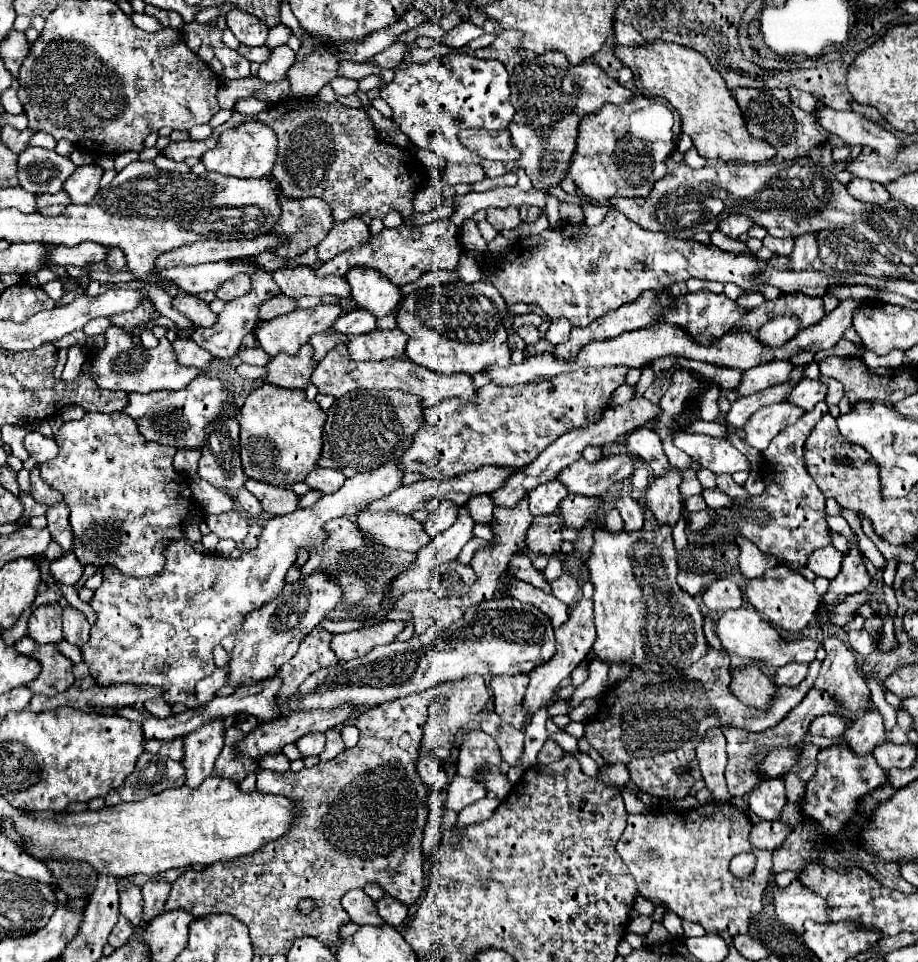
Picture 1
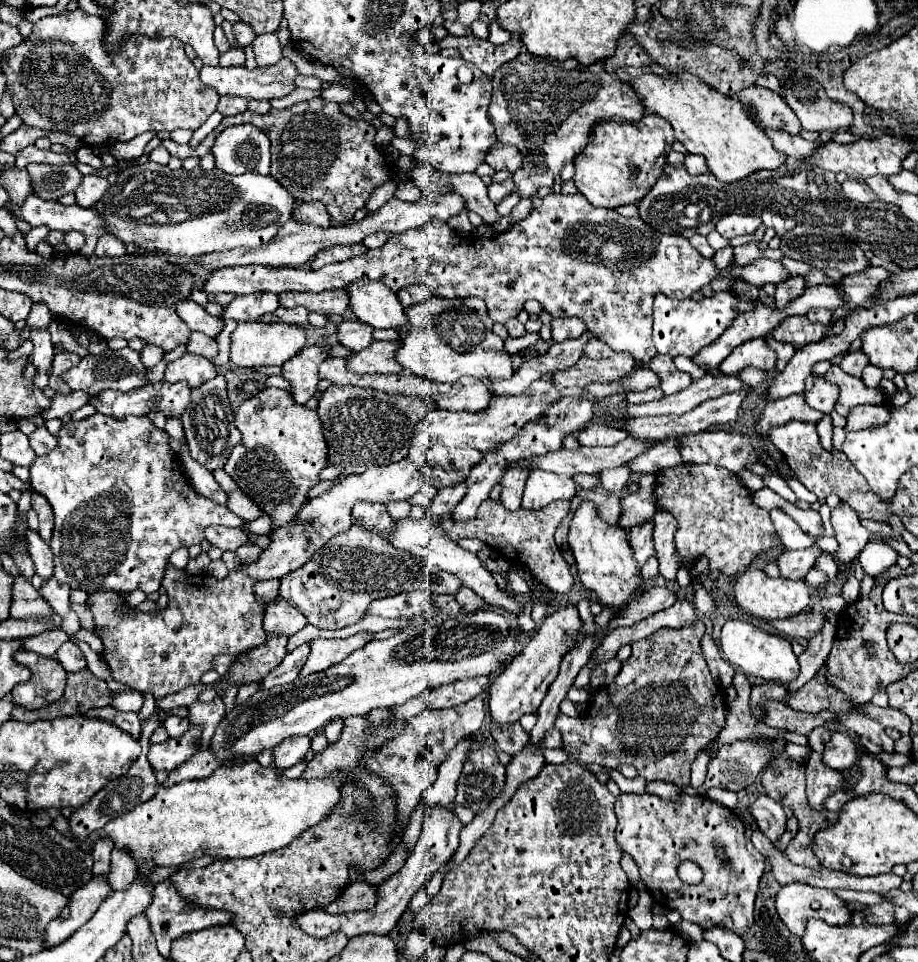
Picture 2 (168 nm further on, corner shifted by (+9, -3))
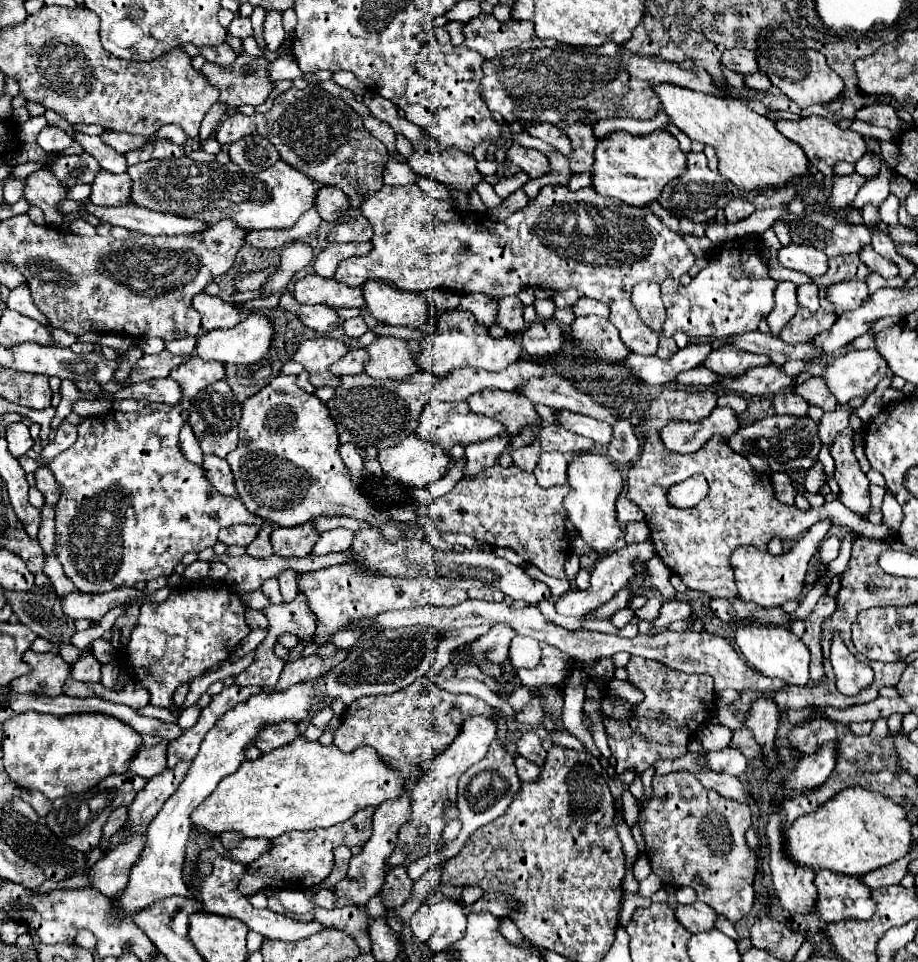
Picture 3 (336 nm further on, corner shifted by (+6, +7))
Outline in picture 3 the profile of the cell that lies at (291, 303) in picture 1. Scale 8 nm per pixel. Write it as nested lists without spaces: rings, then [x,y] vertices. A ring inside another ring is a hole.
[[[286,291],[282,297],[280,297],[280,305],[292,313],[298,315],[298,319],[314,329],[316,333],[330,333],[334,329],[338,329],[342,325],[342,319],[338,317],[336,309],[328,307],[328,305],[300,305],[298,301],[294,301],[292,293]]]

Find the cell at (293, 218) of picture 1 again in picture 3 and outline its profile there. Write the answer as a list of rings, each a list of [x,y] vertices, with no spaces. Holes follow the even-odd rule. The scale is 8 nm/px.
[[[324,187],[318,191],[316,209],[324,221],[336,221],[350,209],[350,201],[340,187]]]

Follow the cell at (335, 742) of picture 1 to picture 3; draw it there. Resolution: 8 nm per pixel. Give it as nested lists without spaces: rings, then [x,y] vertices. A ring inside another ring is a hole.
[[[322,707],[322,709],[318,709],[318,711],[314,711],[314,715],[310,717],[310,723],[312,725],[316,725],[316,727],[324,727],[324,725],[328,725],[330,723],[330,719],[332,719],[332,709],[330,707]]]

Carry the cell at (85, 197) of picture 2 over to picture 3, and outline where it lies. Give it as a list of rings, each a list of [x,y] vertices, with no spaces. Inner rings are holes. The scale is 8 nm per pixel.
[[[102,169],[92,183],[90,201],[94,205],[120,207],[130,203],[130,193],[132,193],[132,179],[128,173],[114,175]]]

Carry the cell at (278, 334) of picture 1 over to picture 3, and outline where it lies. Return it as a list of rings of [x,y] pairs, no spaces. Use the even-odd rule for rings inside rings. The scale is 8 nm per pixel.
[[[252,313],[230,329],[214,329],[200,335],[196,341],[196,355],[202,357],[204,361],[220,361],[224,365],[226,363],[252,365],[252,363],[258,363],[268,353],[272,337],[274,337],[274,329],[272,329],[270,319],[266,319],[264,315]]]

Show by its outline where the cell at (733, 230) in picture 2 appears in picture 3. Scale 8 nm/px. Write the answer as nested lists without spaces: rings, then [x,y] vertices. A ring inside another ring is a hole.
[[[734,199],[724,207],[726,213],[726,221],[728,223],[738,223],[742,219],[748,219],[754,213],[754,205],[750,201],[742,201],[742,199]]]

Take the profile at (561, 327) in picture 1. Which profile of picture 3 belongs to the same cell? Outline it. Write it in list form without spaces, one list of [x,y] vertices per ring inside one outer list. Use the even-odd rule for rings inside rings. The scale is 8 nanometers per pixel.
[[[580,297],[578,303],[574,305],[574,313],[576,315],[598,315],[598,317],[604,317],[604,319],[610,317],[608,305],[598,301],[598,299],[590,299],[590,297]]]

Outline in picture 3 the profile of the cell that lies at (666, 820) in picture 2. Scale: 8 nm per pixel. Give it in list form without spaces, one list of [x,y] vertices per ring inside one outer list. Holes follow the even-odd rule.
[[[676,771],[676,773],[668,773],[668,775],[654,775],[652,785],[654,785],[654,797],[648,799],[648,801],[642,801],[644,811],[640,813],[640,827],[642,827],[642,835],[644,835],[644,841],[646,841],[646,853],[648,853],[652,871],[654,871],[656,875],[660,875],[660,879],[662,879],[662,883],[664,883],[666,887],[692,885],[692,887],[696,889],[696,893],[698,893],[698,901],[702,901],[702,903],[710,905],[714,911],[726,915],[732,923],[744,919],[744,917],[750,913],[752,903],[754,903],[754,887],[752,887],[752,883],[754,883],[754,873],[756,873],[756,851],[754,851],[754,849],[748,849],[748,847],[746,847],[746,839],[744,839],[746,829],[752,825],[752,821],[750,821],[750,809],[748,809],[744,803],[738,803],[738,801],[734,801],[734,799],[726,799],[726,797],[722,797],[720,793],[702,787],[702,783],[698,783],[698,779],[694,779],[694,775],[688,773],[688,771]],[[696,877],[700,877],[704,885],[698,885],[698,883],[696,883]]]

